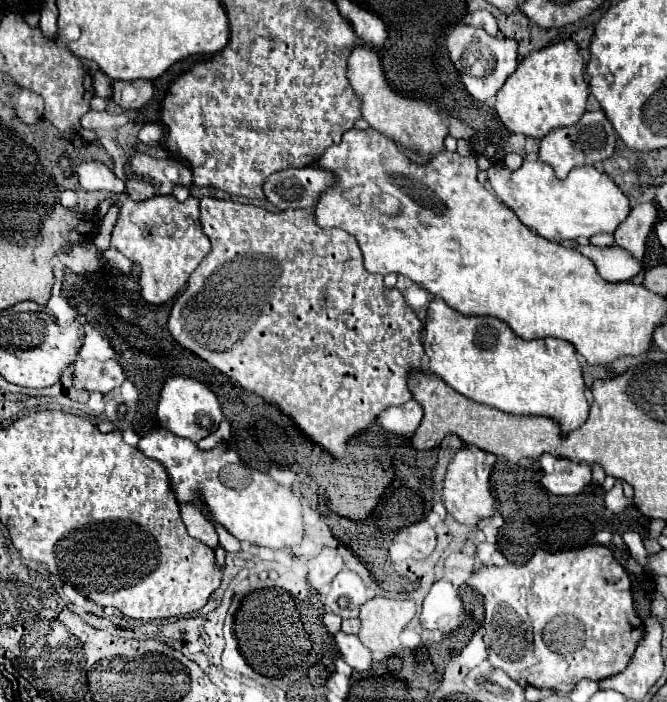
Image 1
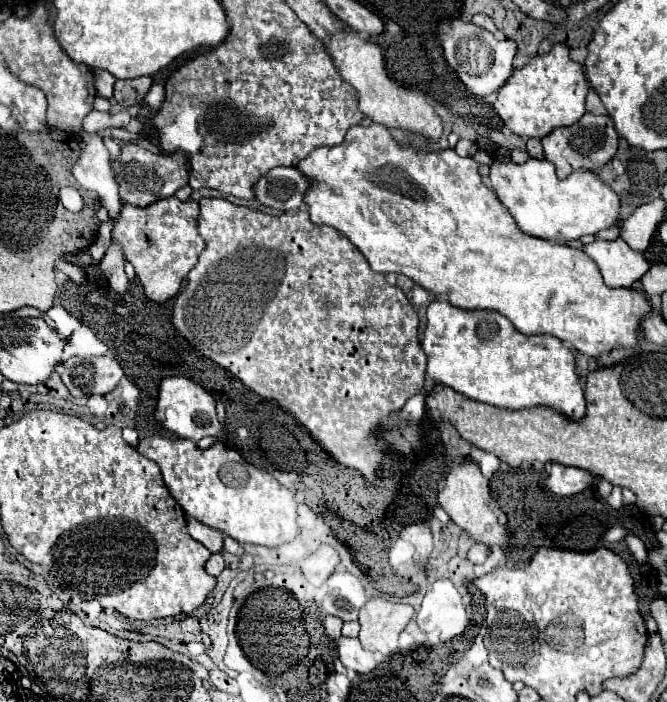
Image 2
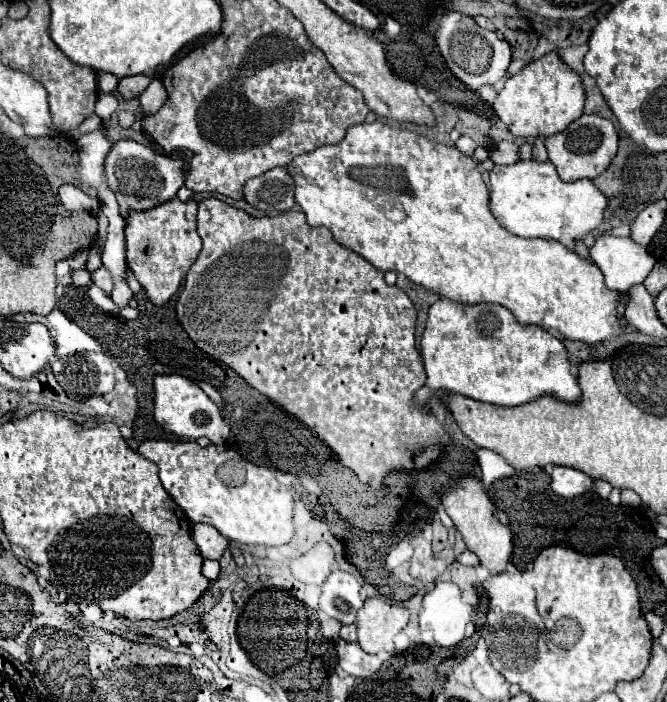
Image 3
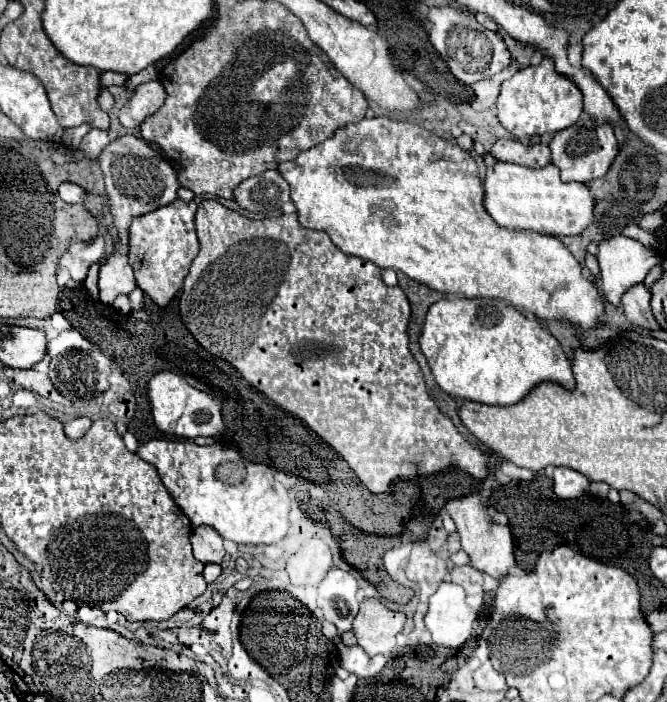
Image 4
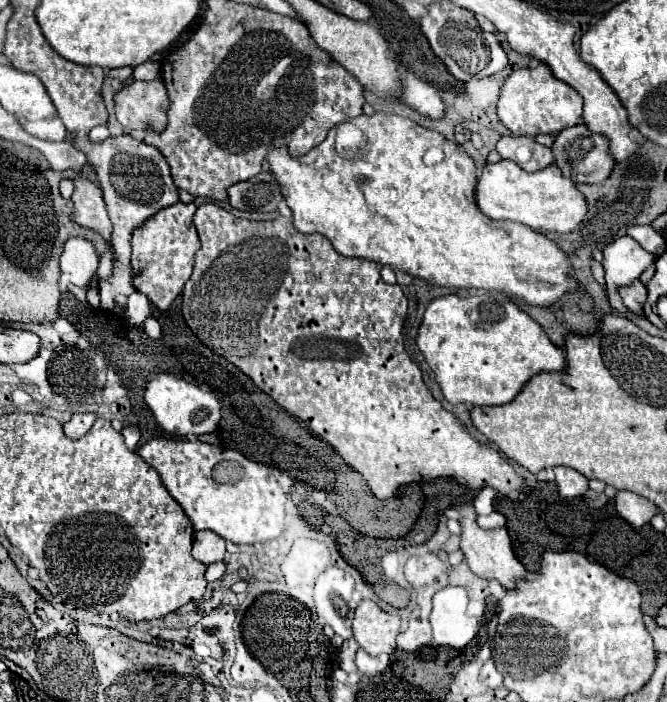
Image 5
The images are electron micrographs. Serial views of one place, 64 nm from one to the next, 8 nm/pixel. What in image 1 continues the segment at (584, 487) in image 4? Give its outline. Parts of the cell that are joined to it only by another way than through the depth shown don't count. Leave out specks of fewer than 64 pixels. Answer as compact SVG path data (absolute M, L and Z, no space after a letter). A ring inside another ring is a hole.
M558 458L554 472L542 476L542 486L558 496L576 496L590 482L590 466L586 462L572 462Z

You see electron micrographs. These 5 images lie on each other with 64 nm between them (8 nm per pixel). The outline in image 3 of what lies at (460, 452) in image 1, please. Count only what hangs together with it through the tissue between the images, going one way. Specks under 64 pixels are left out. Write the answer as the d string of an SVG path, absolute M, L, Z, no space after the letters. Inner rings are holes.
M474 474L460 476L444 492L442 506L444 506L446 514L452 518L456 530L464 536L468 550L478 554L480 564L486 566L492 574L504 572L506 564L510 562L510 554L512 554L512 532L508 526L502 526L498 522L496 506L492 504L492 500L484 488L484 482Z

